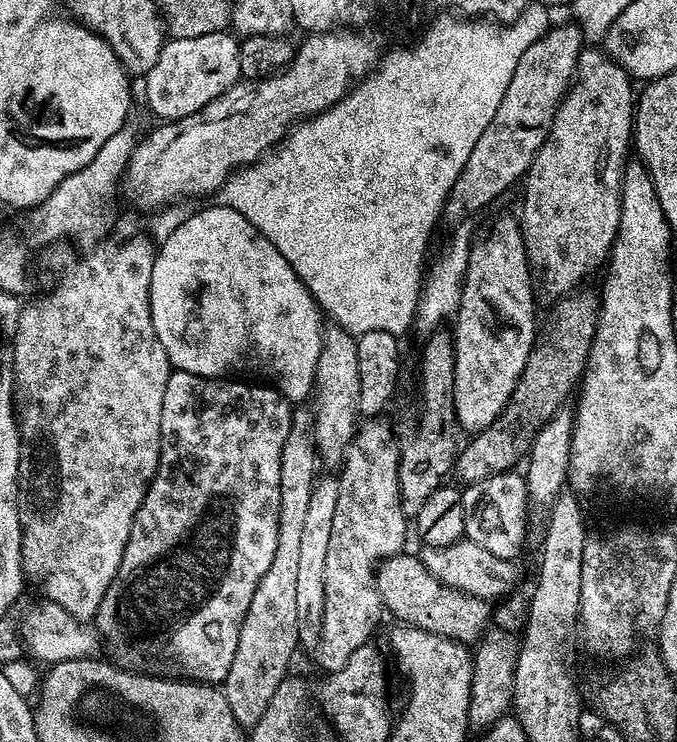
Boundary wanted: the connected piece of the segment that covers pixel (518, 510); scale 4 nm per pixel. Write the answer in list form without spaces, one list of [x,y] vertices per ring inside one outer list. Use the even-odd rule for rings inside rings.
[[[519,471],[499,472],[477,484],[469,484],[463,489],[464,535],[478,546],[490,550],[503,560],[515,561],[520,547],[524,544],[524,504],[526,505],[526,480]]]

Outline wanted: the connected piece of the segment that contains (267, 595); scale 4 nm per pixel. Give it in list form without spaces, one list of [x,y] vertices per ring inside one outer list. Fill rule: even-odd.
[[[293,407],[290,434],[286,434],[286,442],[282,442],[282,458],[278,470],[280,501],[278,502],[278,542],[274,546],[274,558],[266,569],[266,574],[262,574],[258,582],[258,590],[254,590],[254,598],[250,598],[250,610],[246,610],[246,618],[238,634],[238,650],[234,650],[234,662],[230,662],[230,674],[226,674],[222,685],[226,702],[230,702],[230,714],[234,714],[234,718],[241,726],[251,726],[258,722],[258,718],[262,718],[266,706],[270,706],[270,698],[274,698],[274,690],[278,690],[280,683],[289,675],[288,663],[291,662],[292,655],[298,652],[300,643],[297,609],[298,561],[306,509],[310,507],[310,494],[316,487],[318,479],[316,438],[312,434],[313,419],[314,412],[311,407]]]

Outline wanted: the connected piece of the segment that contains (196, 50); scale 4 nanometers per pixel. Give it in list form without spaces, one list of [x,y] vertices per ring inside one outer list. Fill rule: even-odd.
[[[227,31],[215,32],[214,34],[202,34],[198,38],[178,38],[169,39],[164,45],[164,49],[158,54],[158,62],[148,72],[143,81],[144,92],[148,95],[148,104],[152,107],[152,112],[161,121],[180,120],[183,116],[194,114],[206,106],[214,98],[222,95],[227,88],[241,79],[240,67],[238,66],[238,54],[240,45],[235,35],[228,36]]]

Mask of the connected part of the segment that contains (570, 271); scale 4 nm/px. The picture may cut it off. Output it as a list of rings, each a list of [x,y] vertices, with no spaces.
[[[581,51],[576,75],[556,107],[546,142],[542,142],[522,181],[524,205],[518,211],[518,223],[524,235],[524,250],[539,287],[541,284],[551,298],[579,289],[576,287],[607,261],[620,224],[620,177],[626,162],[624,154],[629,152],[634,136],[633,81],[611,56],[600,52]]]

